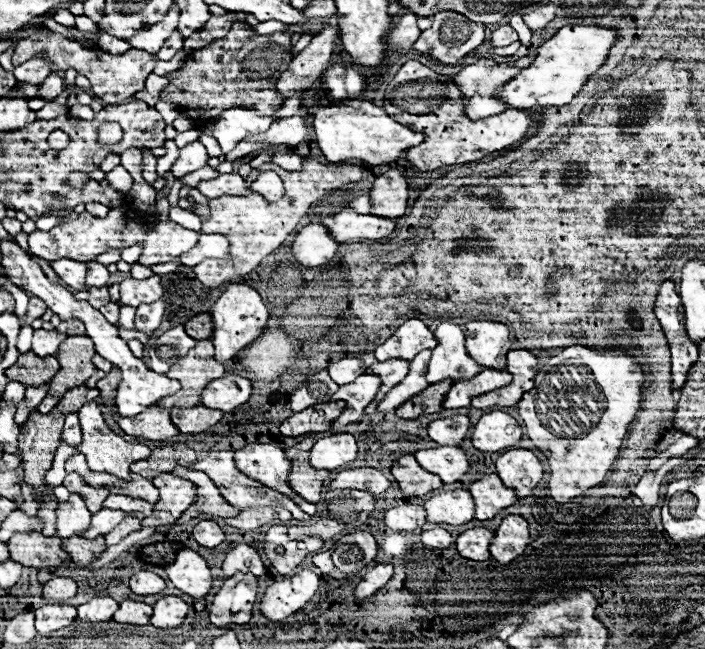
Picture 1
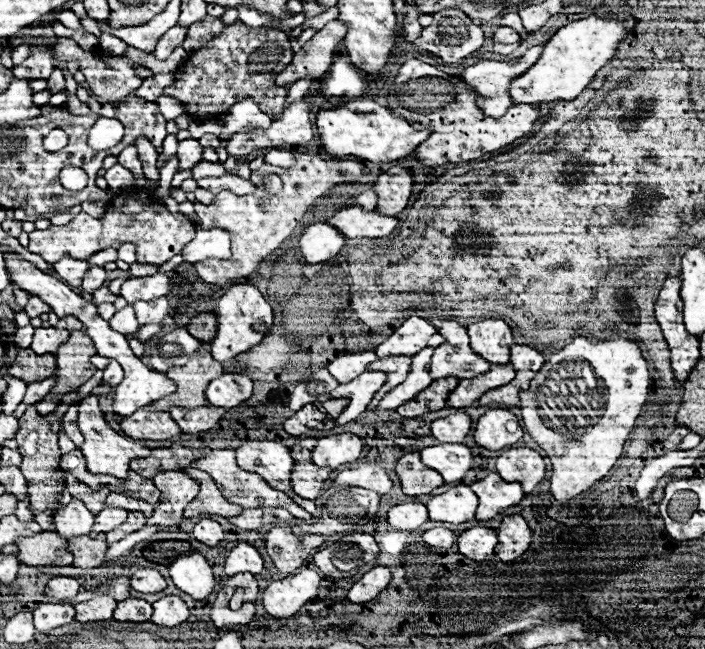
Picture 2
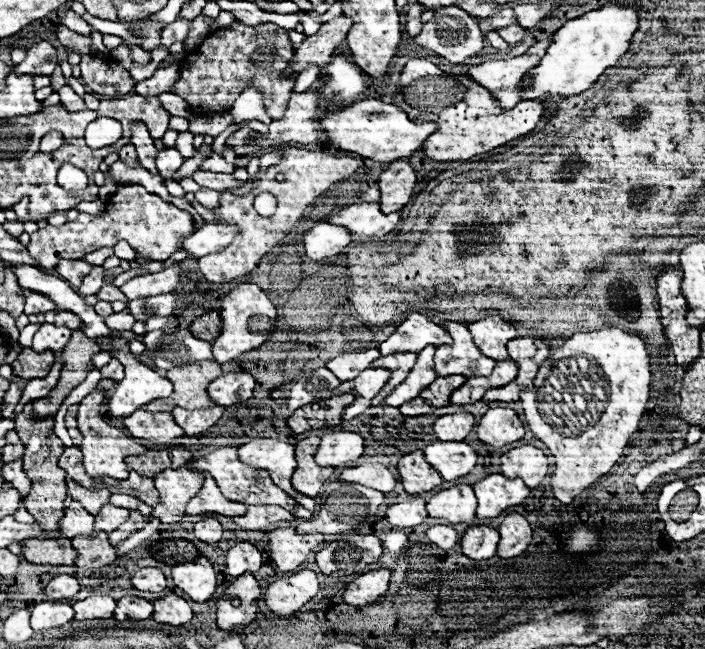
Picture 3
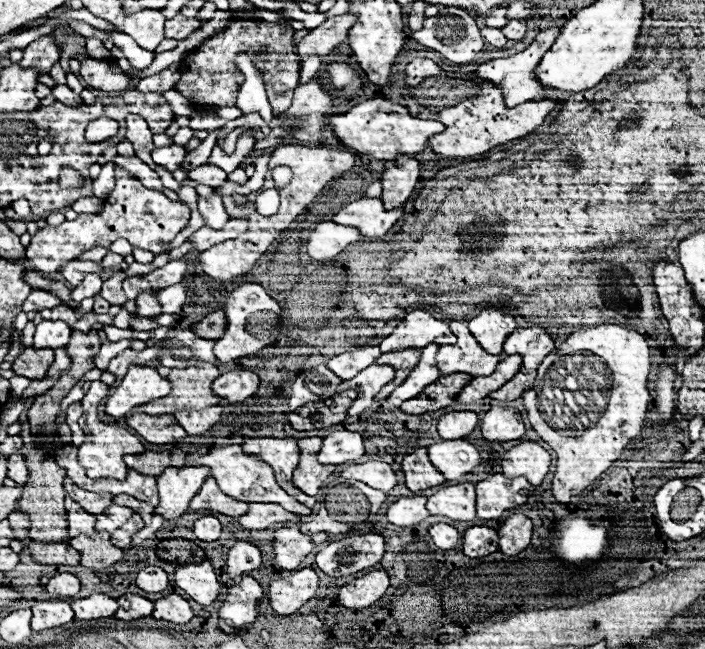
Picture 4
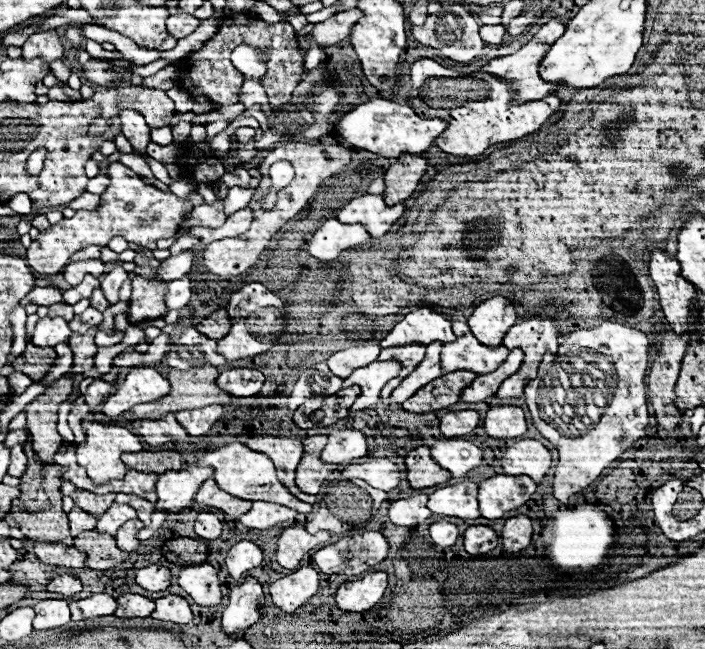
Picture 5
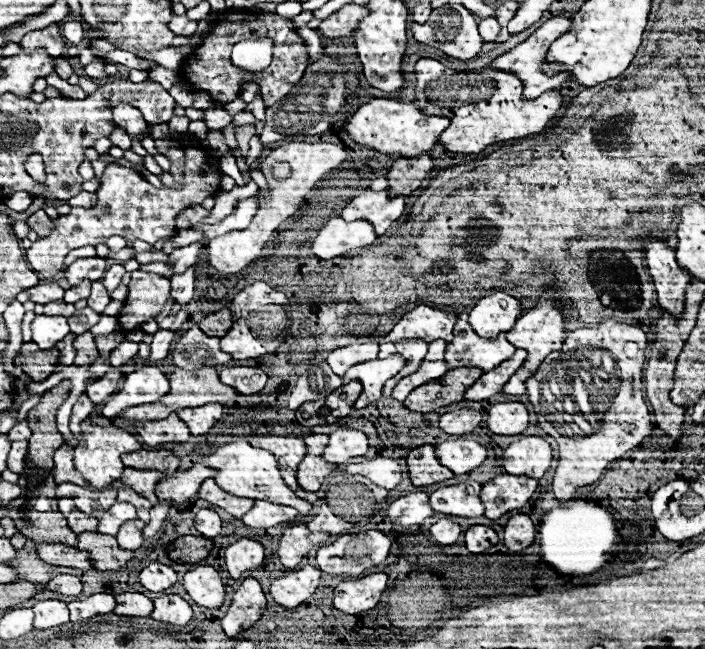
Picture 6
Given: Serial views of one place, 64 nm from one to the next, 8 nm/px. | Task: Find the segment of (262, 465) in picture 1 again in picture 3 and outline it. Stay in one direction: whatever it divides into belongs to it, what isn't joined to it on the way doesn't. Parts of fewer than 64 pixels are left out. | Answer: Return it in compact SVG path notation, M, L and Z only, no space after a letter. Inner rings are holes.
M250 438L248 444L238 448L238 456L244 464L266 470L270 474L272 482L278 488L282 488L286 494L290 494L306 510L310 510L310 512L316 510L314 500L308 496L298 496L298 492L294 492L294 488L290 484L290 476L296 468L292 444L280 442L274 438Z

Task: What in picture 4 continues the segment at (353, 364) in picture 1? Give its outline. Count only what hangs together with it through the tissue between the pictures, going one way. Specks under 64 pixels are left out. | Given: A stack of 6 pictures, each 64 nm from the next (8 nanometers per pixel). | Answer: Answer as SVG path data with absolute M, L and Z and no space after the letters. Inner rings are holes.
M362 346L362 348L352 348L344 354L332 356L328 360L328 368L342 380L350 380L354 378L362 368L368 368L370 364L374 364L374 360L380 356L380 348L378 346Z

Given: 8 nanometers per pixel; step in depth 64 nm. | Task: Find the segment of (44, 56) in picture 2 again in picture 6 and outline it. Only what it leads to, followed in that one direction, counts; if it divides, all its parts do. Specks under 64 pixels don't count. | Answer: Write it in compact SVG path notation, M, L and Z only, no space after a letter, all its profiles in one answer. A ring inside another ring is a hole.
M50 24L48 28L42 28L42 30L36 30L36 32L28 32L22 38L20 46L26 52L34 52L38 48L44 48L48 52L48 56L60 58L62 52L64 52L64 42L62 42L62 36L60 36L60 26L58 24Z

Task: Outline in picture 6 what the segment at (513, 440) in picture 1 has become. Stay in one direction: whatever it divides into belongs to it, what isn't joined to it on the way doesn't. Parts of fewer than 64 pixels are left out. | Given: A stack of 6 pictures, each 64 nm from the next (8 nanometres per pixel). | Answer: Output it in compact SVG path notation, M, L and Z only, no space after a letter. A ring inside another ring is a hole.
M500 402L488 410L488 428L492 434L516 436L522 434L528 426L526 406L520 402Z

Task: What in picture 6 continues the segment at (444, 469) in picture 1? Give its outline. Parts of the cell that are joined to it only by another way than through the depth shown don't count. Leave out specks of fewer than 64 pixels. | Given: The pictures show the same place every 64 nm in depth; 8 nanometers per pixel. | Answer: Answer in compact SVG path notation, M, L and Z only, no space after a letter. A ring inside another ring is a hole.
M454 436L436 446L436 458L440 464L450 468L456 476L472 472L486 460L486 448L480 446L476 440Z

